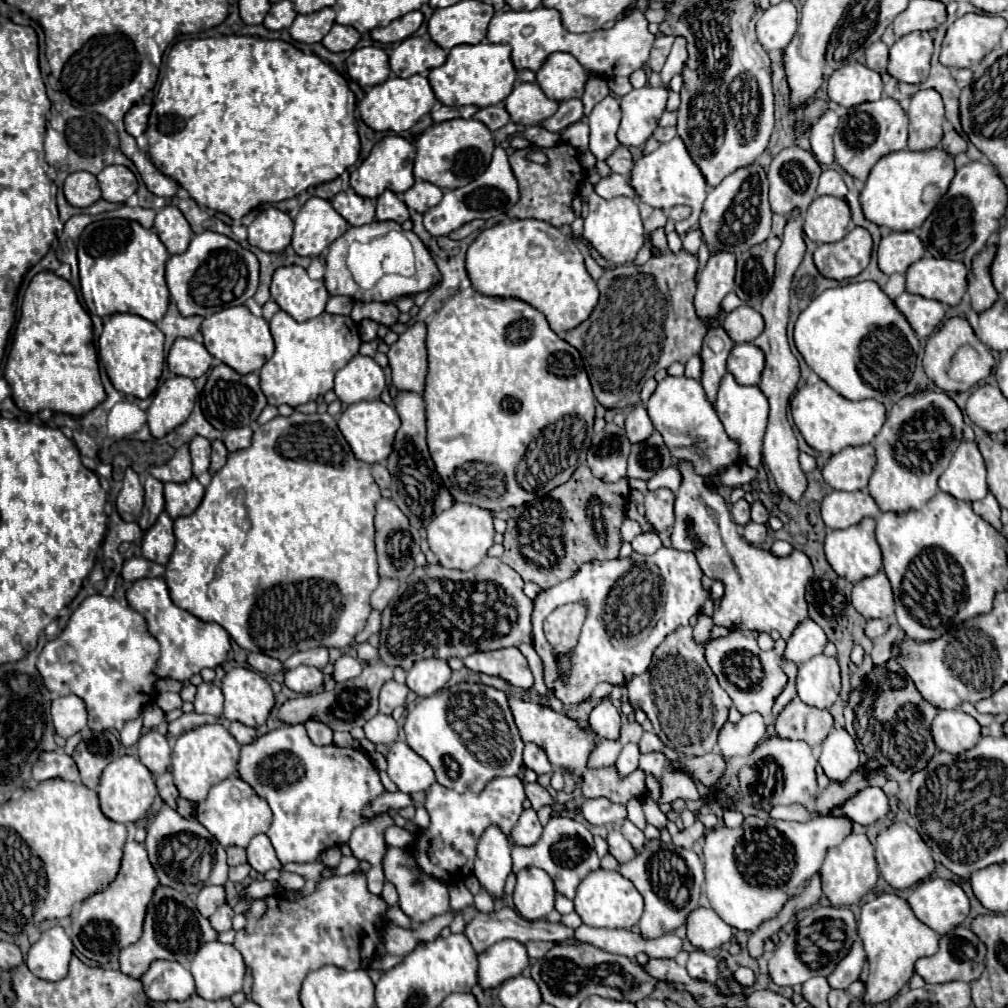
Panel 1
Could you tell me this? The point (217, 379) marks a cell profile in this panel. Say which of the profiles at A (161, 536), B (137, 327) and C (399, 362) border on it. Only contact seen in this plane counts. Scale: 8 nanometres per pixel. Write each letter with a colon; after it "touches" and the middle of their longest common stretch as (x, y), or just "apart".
A: apart
B: apart
C: apart

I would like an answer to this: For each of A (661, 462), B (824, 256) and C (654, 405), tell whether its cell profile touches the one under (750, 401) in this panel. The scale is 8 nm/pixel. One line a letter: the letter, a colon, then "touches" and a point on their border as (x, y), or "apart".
A: apart
B: apart
C: touches (726, 431)

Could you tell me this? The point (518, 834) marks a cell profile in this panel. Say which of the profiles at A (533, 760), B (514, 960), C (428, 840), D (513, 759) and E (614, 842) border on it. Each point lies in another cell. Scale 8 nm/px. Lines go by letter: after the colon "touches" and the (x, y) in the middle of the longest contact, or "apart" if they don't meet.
A: apart
B: apart
C: touches (515, 824)
D: apart
E: apart

